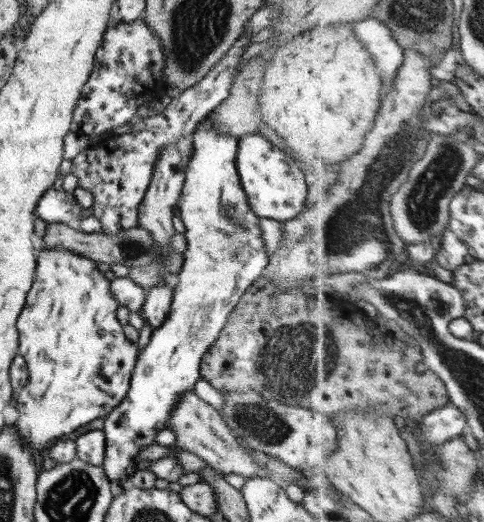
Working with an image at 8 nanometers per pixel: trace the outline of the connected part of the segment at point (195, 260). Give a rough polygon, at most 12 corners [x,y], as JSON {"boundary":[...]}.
{"boundary":[[196,126],[170,312],[101,429],[115,492],[268,262],[237,141]]}

